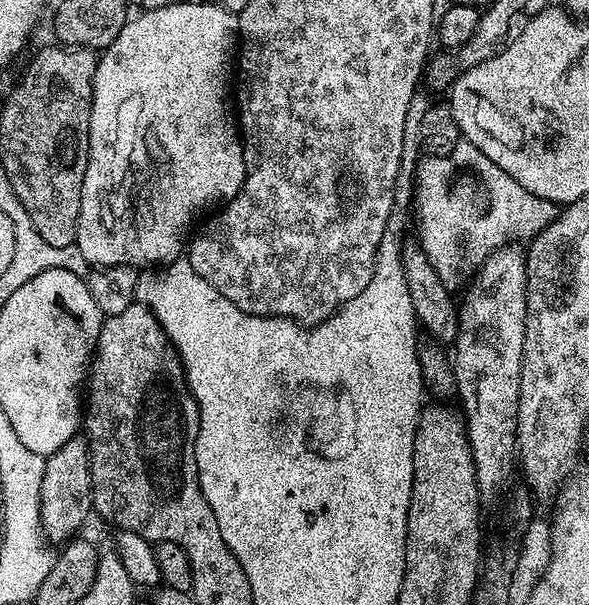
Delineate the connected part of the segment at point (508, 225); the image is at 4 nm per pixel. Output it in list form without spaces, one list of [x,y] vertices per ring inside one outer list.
[[[465,139],[459,140],[448,155],[427,156],[418,165],[417,205],[418,237],[422,240],[420,248],[432,267],[436,267],[436,275],[440,275],[451,291],[463,288],[468,274],[480,259],[486,258],[500,245],[533,241],[534,236],[548,227],[548,223],[560,212],[555,202],[534,197],[520,187],[508,171],[496,167],[496,163],[492,163],[480,147]]]

